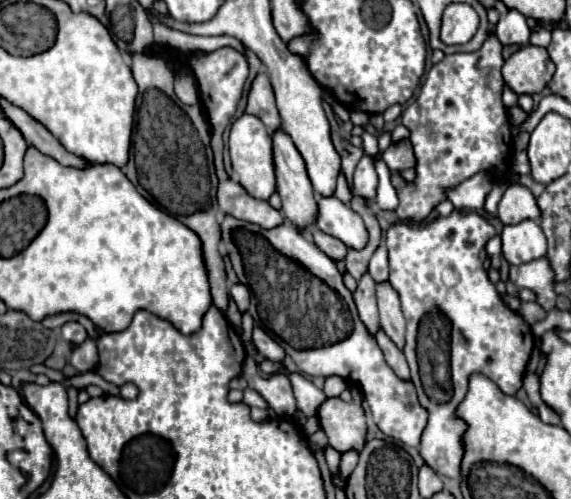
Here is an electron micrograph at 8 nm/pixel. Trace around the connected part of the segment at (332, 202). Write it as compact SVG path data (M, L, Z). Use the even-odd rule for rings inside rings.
M318 196L316 204L318 204L316 226L322 232L342 240L348 248L366 246L368 240L366 226L352 208L342 204L336 196Z

